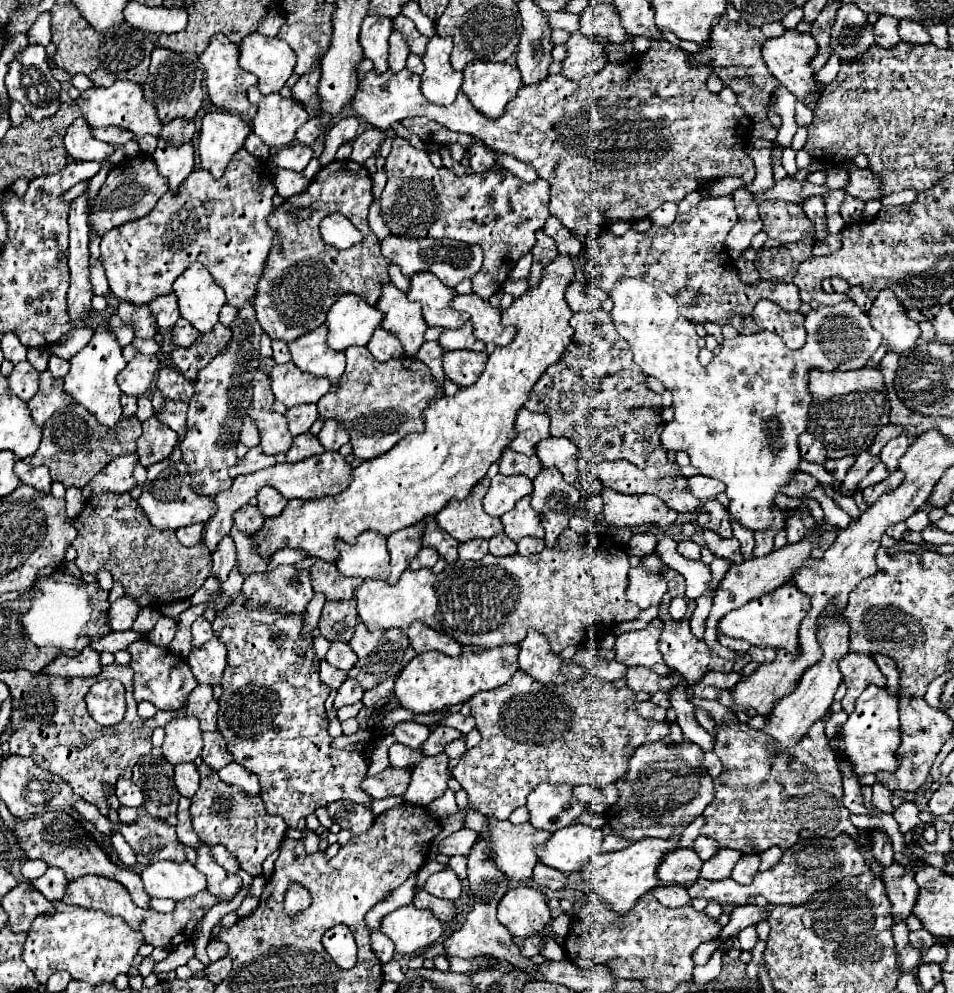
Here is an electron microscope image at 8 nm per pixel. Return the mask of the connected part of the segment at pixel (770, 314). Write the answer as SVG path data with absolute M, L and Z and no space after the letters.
M759 301L753 309L753 319L759 327L777 333L789 349L801 349L805 345L803 315L799 311L785 311L773 301Z

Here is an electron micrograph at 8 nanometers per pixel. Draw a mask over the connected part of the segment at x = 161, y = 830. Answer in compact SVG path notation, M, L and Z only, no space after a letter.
M79 801L77 805L73 805L75 811L79 811L79 815L83 819L89 819L91 823L95 823L95 827L103 833L103 835L115 835L115 833L121 833L125 837L125 841L133 847L133 851L137 853L139 857L139 863L141 865L149 865L149 863L155 863L159 859L169 859L169 861L185 861L185 853L183 853L183 847L175 835L175 827L171 827L169 823L165 821L159 821L159 819L153 819L151 815L141 815L135 823L113 823L109 817L101 815L97 811L97 807L93 807L91 803L87 801Z

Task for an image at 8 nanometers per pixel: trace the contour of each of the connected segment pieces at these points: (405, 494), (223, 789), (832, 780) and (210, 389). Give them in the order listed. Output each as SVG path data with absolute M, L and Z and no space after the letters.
M557 255L549 267L545 267L541 283L515 299L511 307L507 307L501 313L501 323L505 327L515 327L517 335L507 347L497 347L489 355L489 363L477 383L471 387L461 387L453 397L441 397L435 403L431 403L425 409L423 423L425 431L417 435L405 435L393 451L387 451L385 455L363 461L359 467L353 469L349 487L341 491L341 495L323 495L323 497L309 497L309 499L293 499L285 507L285 511L277 517L265 519L261 529L253 535L261 541L259 553L261 555L273 555L279 547L303 547L303 551L309 557L319 557L323 561L337 561L339 551L335 547L335 539L343 539L345 543L353 545L357 541L357 535L363 531L375 531L383 537L405 529L413 523L419 523L427 515L437 515L451 499L465 499L473 485L485 477L491 463L501 457L503 449L513 439L513 423L517 411L523 407L523 403L529 397L531 387L539 381L539 377L545 373L545 369L555 363L563 349L569 345L569 339L573 335L573 327L569 325L571 309L565 303L565 289L573 281L573 261L569 255Z
M217 773L201 779L201 787L191 799L191 821L203 843L227 847L233 855L237 855L241 869L249 875L261 873L263 861L279 849L287 831L283 819L277 819L265 811L265 803L259 795L245 797L239 787L225 785Z
M691 695L689 699L693 705L711 711L719 728L715 753L723 763L723 773L715 779L715 799L705 809L707 825L701 835L715 839L723 849L755 853L773 845L789 849L799 839L807 837L835 837L837 833L855 835L859 831L849 821L849 811L841 801L841 775L825 737L823 721L813 723L809 735L801 737L794 747L773 755L777 743L759 729L751 729L738 721L727 707Z
M249 303L239 309L239 317L231 323L231 331L233 337L229 349L199 371L195 381L195 395L189 401L187 411L187 433L179 443L183 461L189 461L191 487L197 495L205 497L215 497L217 493L229 489L233 483L227 469L237 461L237 433L253 395L251 381L259 367L259 335L263 331Z

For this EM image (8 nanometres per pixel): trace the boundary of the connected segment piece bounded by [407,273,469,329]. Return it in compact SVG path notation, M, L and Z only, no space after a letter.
M417 273L411 277L411 287L407 297L421 303L423 319L429 327L457 329L469 315L449 309L449 301L455 297L455 289L443 285L433 273Z

